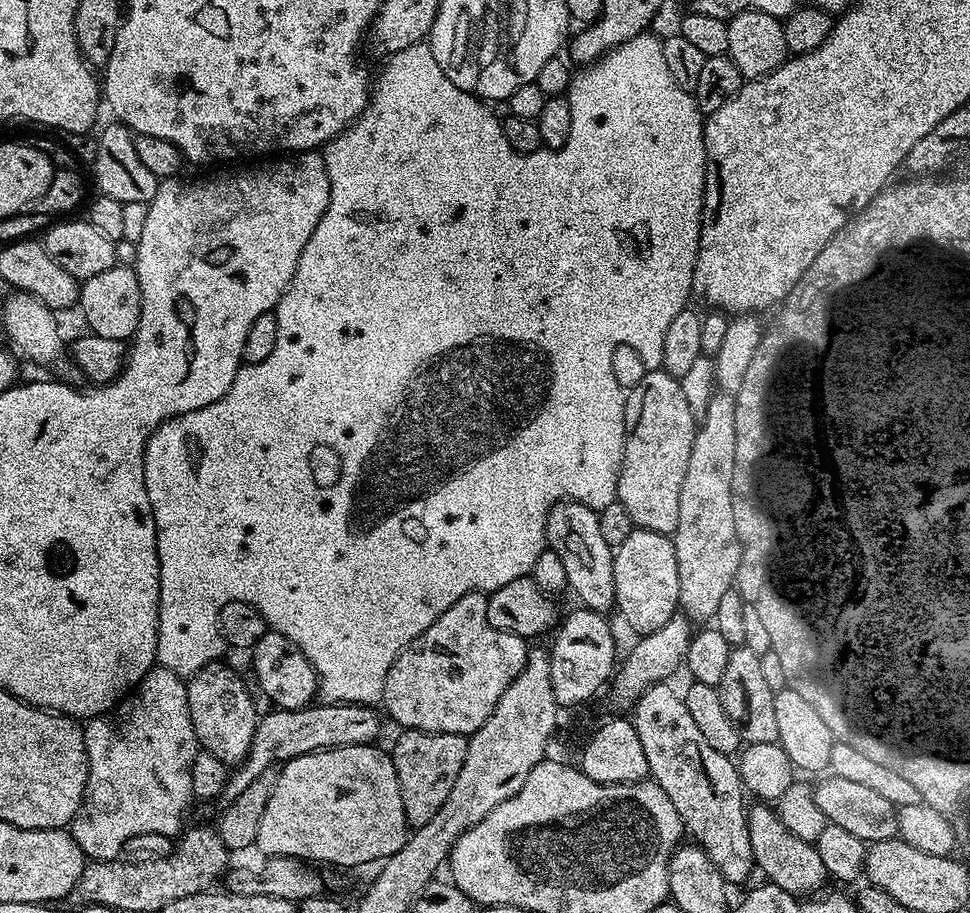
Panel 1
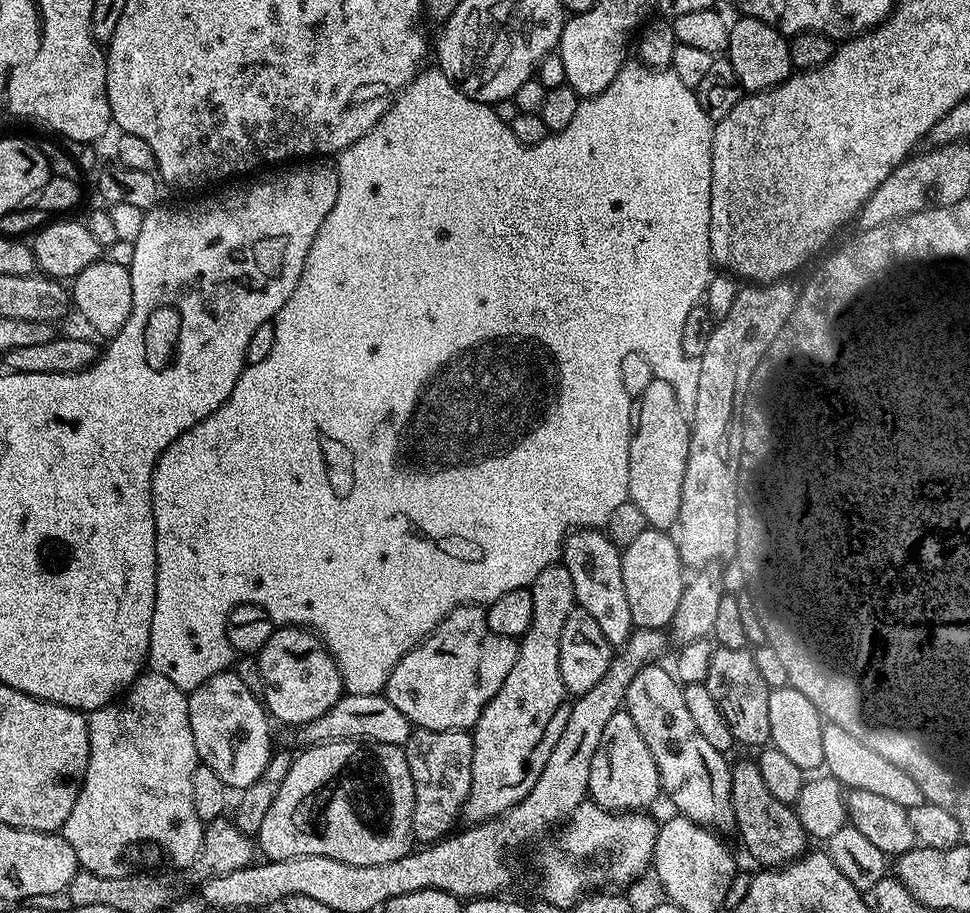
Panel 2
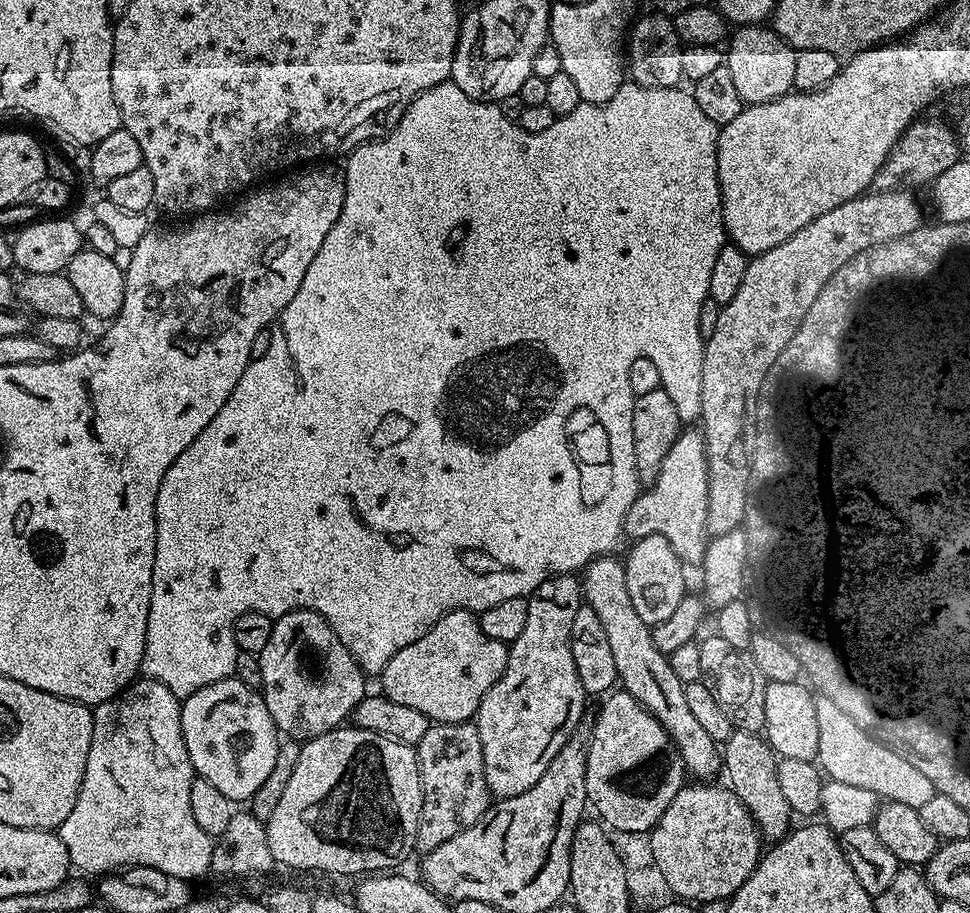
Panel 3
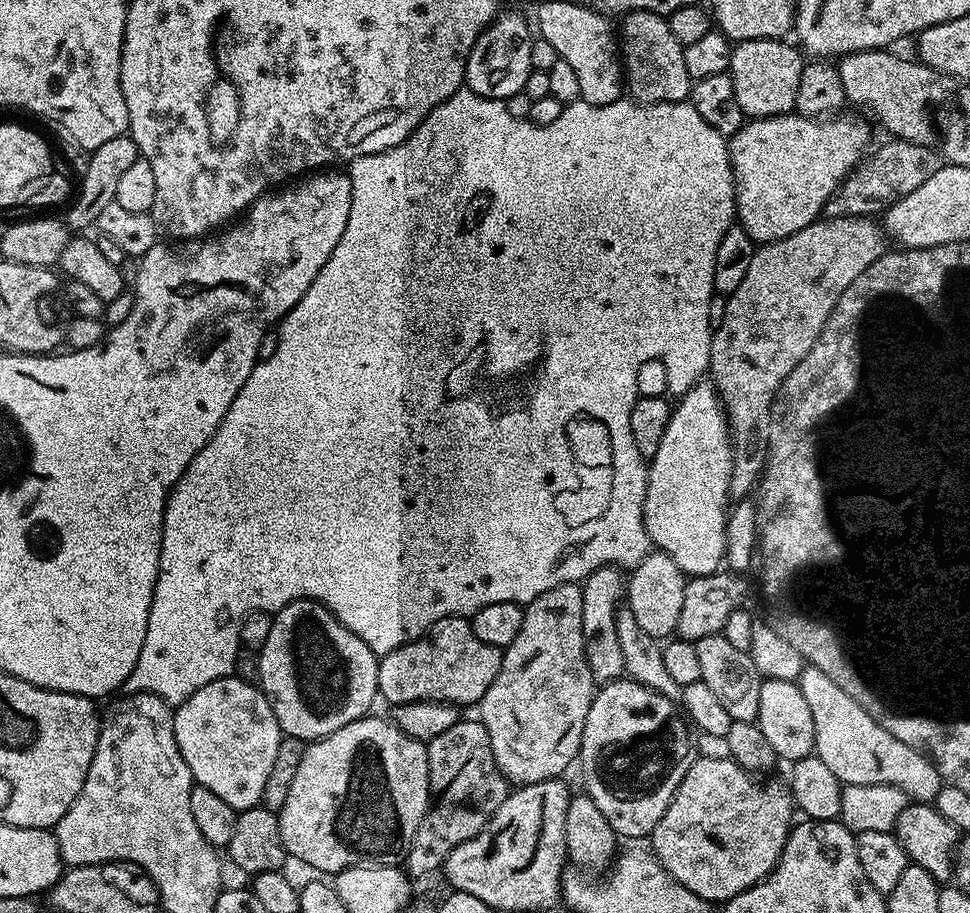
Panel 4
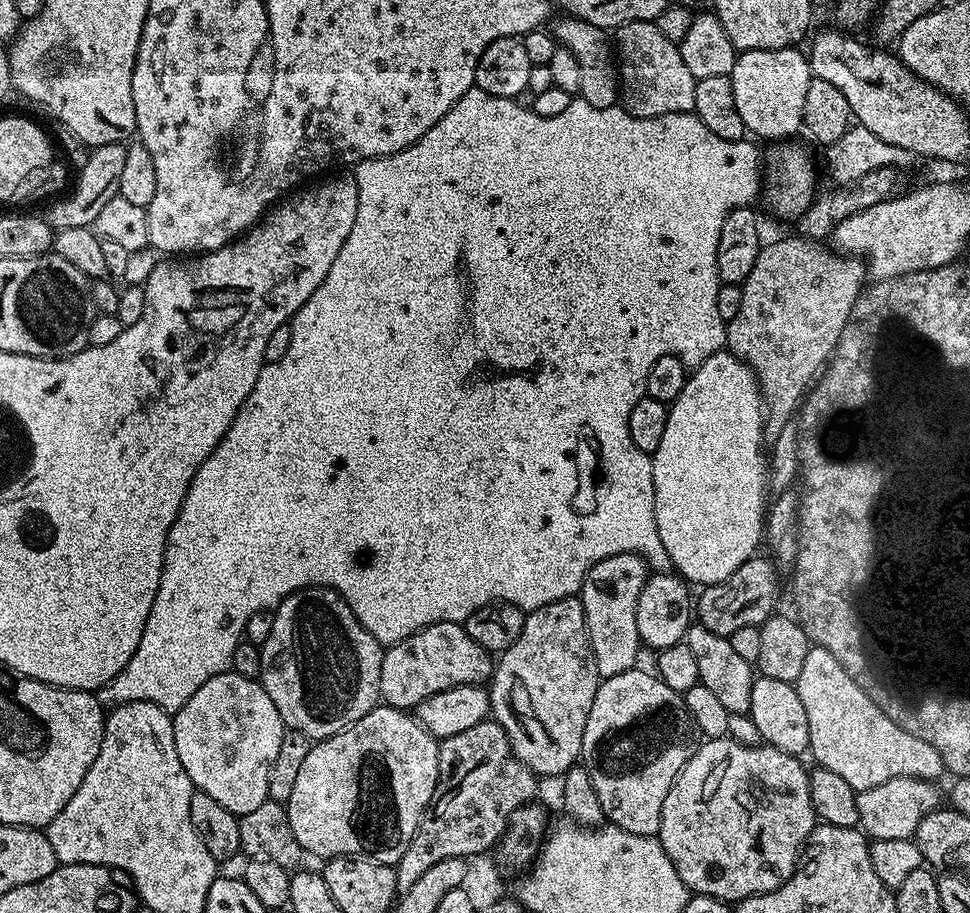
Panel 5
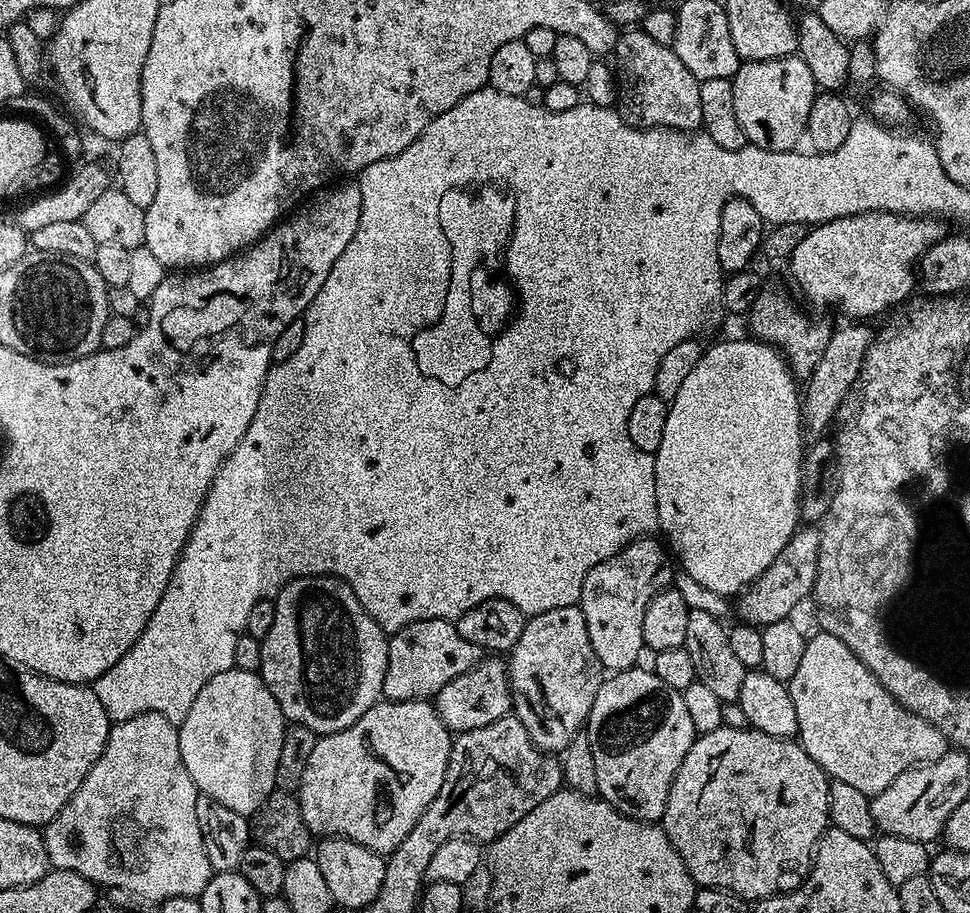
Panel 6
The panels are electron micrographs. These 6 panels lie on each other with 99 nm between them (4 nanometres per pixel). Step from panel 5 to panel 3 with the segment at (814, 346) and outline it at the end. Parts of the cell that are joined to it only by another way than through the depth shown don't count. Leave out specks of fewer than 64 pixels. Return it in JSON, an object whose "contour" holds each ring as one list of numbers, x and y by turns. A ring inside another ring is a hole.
{"contour":[[876,190,871,194,856,196,850,202,842,202,842,206,834,206,834,210,826,210,826,214,814,218,814,222,802,226,798,234,786,238,786,242,749,259,738,294,734,294,730,302,722,305,718,314,718,326,714,326,714,334,706,337,702,354,702,394,698,397,700,404,698,428,704,437,704,449,708,455,706,522,712,536,735,532,744,523,748,478,745,469,728,460,728,455,735,450,736,443,744,432,744,415,747,412,749,415,750,397,759,393,770,366,776,361,778,354,786,350,798,326,802,326,802,318,806,318,806,310,814,306,814,298,822,294,822,286,826,286,826,282,830,282,830,278,834,278,834,274,842,270,846,262,874,246,885,244,894,238,902,238,922,227,926,217,912,196,915,195,908,190,895,192]]}

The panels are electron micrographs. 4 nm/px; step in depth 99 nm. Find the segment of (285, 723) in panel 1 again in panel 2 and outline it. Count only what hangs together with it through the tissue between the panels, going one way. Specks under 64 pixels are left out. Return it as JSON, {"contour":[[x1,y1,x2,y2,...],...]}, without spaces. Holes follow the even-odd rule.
{"contour":[[349,692,322,714,322,718,314,718,314,722,303,725,299,729,301,745,329,744,335,740,373,740,383,744,399,744,408,741,414,725,395,708,387,696,374,694,354,694]]}

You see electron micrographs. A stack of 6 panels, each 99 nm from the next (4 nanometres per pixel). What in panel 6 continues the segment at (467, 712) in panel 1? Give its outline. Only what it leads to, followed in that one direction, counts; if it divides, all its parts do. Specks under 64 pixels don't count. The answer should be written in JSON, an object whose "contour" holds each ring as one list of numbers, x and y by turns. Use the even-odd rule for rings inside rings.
{"contour":[[419,620,402,630,391,633,388,641,388,665,384,679,385,701,393,700,428,700,434,698,446,686,446,682,454,682,458,674,466,674,482,659,482,649,474,646,474,642,466,642,462,634,458,634,455,623,451,620]]}

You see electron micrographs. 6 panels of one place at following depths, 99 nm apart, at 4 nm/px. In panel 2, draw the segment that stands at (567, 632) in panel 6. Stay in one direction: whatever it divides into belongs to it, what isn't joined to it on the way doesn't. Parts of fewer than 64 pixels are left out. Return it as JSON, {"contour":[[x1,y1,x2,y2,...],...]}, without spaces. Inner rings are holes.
{"contour":[[554,562,546,566,538,578,534,578,530,591,532,617,530,626,519,637,514,666,510,666,510,674,506,674,502,690,490,698,476,727,471,729,474,762,470,766,470,790,462,809,462,816,468,819,469,825,483,824,485,820,500,816,515,804,520,804,522,798,534,790,534,782,538,782,538,774,542,774,542,766,546,766,546,758,550,758,550,750,554,750,554,745,562,735,562,726,566,726,566,718,572,709,570,694,562,682,562,670,558,670,558,642,562,642,562,625,570,615,570,610,576,607,574,578,570,578,570,570,566,570,563,562]]}

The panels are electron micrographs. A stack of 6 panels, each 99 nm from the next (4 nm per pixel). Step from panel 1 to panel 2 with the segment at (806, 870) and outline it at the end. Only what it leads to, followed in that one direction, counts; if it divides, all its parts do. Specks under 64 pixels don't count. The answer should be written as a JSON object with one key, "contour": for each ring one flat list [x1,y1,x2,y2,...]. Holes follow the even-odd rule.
{"contour":[[742,760,731,767,731,798,732,809,735,814,735,831,738,830,740,838,747,852,758,862,761,867,783,867,797,860,810,848,810,837,803,828,795,809,784,802,780,802,774,794,770,793,766,786,764,775,761,774,760,765,757,761]]}

